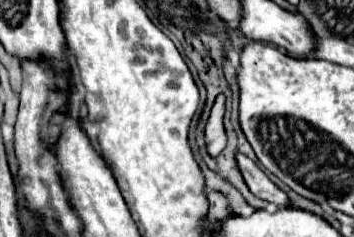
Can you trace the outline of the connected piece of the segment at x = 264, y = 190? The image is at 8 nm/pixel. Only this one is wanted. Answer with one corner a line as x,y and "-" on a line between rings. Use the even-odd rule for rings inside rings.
240,151
234,155
234,159
236,159
236,165
238,165
240,173
242,173
244,183
248,185
248,189
250,189
256,197
260,197
260,199
264,199
264,201
268,201
268,203
274,203
274,205
280,207
280,209
290,205
288,195
286,195
282,189
278,189
278,187
266,177
266,173
264,173
252,159
248,159
248,157
242,155

